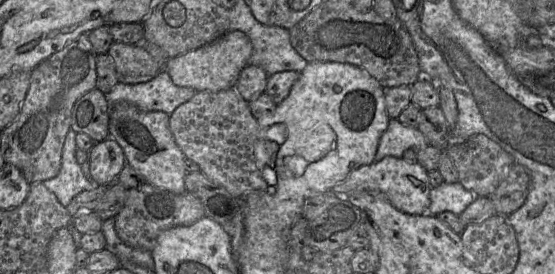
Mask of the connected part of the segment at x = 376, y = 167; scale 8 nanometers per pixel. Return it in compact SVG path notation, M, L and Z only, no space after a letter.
M386 156L378 162L353 170L344 181L335 185L332 191L338 198L346 200L349 193L357 191L382 195L400 211L412 215L421 215L428 211L431 188L428 171L417 161L409 162L404 158Z

